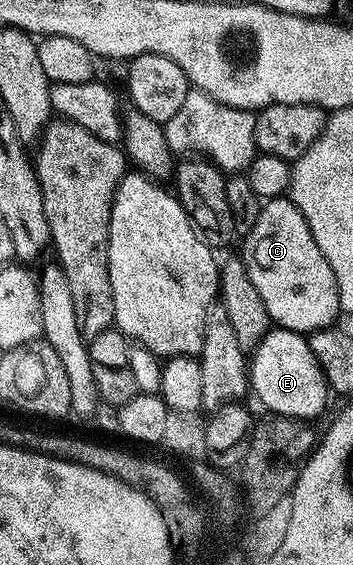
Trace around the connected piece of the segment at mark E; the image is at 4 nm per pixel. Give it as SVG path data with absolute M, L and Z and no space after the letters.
M275 326L269 328L259 344L251 350L246 371L251 395L256 395L270 411L277 412L277 417L280 418L315 418L323 410L328 396L330 397L329 386L308 346L308 341L299 332Z

